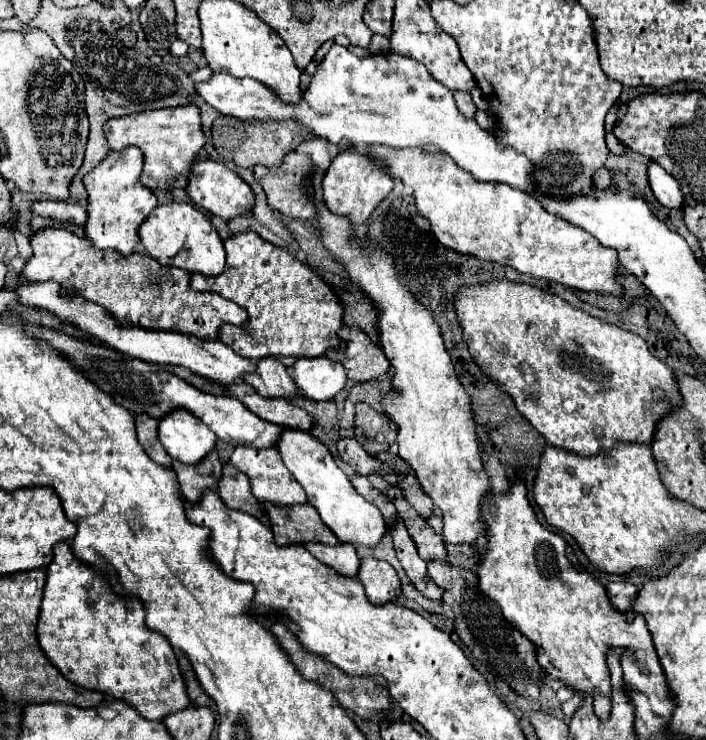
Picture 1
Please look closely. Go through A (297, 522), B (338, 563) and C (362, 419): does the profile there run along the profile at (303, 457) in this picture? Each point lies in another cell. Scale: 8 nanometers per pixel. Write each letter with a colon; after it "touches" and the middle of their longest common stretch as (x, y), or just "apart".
A: touches (323, 521)
B: touches (347, 542)
C: apart

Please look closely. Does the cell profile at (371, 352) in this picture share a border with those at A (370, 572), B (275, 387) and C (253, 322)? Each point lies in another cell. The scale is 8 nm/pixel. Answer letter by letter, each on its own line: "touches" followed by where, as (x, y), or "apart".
A: apart
B: apart
C: touches (338, 330)

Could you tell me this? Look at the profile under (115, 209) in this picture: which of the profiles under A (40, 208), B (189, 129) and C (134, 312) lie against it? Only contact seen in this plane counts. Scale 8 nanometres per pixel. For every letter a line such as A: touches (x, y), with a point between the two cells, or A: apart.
A: touches (86, 217)
B: touches (142, 166)
C: touches (108, 248)

